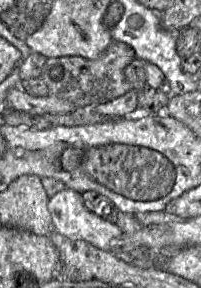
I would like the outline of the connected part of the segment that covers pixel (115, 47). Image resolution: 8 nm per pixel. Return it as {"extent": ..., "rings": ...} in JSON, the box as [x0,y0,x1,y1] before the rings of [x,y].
{"extent":[40,41,135,109],"rings":[[[112,41],[97,59],[81,56],[48,58],[40,78],[47,85],[50,95],[72,103],[77,109],[94,107],[110,102],[133,89],[125,76],[125,68],[135,58],[135,50],[130,45]]]}

